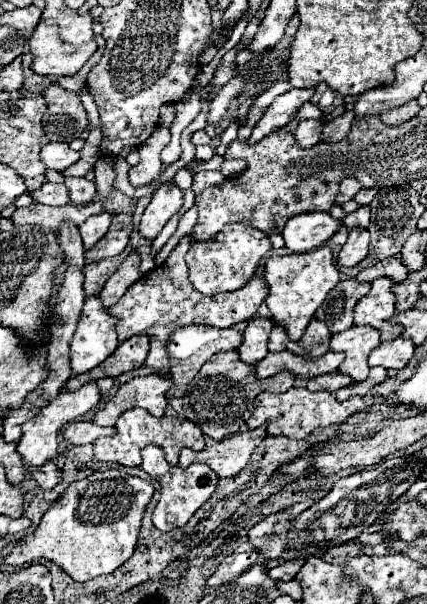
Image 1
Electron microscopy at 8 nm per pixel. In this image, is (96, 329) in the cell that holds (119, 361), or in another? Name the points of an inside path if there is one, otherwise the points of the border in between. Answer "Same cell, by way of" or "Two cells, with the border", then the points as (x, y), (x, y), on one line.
Two cells, with the border (72, 376), (82, 375), (101, 365), (107, 357), (110, 357), (115, 352), (120, 342)

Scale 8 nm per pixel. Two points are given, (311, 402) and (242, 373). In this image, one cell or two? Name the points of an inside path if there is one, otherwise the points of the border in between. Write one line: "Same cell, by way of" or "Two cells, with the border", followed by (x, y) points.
Two cells, with the border (257, 397), (261, 393), (264, 393), (265, 391), (281, 394), (291, 389), (291, 387), (294, 387)

